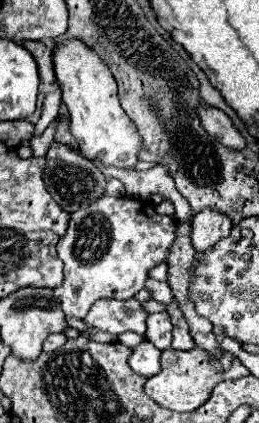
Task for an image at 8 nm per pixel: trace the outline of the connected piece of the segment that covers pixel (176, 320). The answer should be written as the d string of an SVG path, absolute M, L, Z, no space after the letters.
M171 301L165 311L169 313L171 323L173 323L173 343L171 343L171 347L173 347L173 349L193 349L195 343L193 343L193 339L191 339L191 335L189 335L187 321L185 321L181 309L177 307L177 303Z

